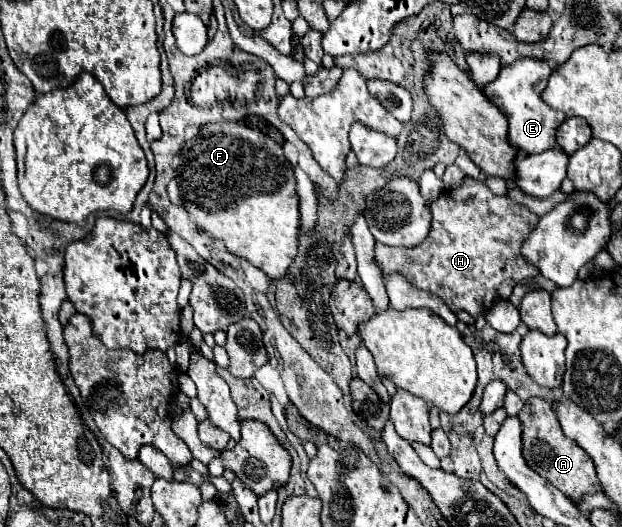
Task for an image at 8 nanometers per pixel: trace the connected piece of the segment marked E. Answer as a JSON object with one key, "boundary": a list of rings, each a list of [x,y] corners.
{"boundary":[[[522,57],[512,65],[502,67],[496,81],[488,83],[484,89],[486,97],[508,117],[510,143],[516,149],[526,151],[528,155],[552,149],[556,145],[556,129],[566,119],[564,113],[552,109],[542,101],[542,91],[548,85],[550,73],[552,73],[552,65],[548,65],[548,61],[532,61],[530,57]]]}

